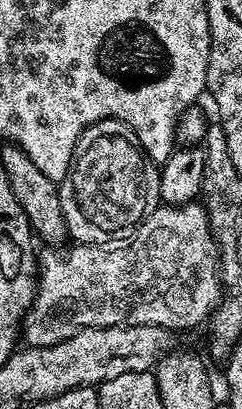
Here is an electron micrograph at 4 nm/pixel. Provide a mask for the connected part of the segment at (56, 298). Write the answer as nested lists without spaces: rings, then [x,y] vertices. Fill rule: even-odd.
[[[197,201],[186,202],[182,206],[159,205],[151,210],[150,215],[139,224],[138,229],[128,238],[121,238],[118,242],[105,242],[99,246],[83,246],[74,244],[65,252],[58,248],[46,248],[37,255],[36,258],[36,285],[34,287],[34,299],[30,309],[26,312],[26,317],[22,320],[20,338],[26,346],[51,346],[60,344],[68,340],[81,330],[88,328],[112,328],[113,326],[159,326],[171,332],[177,330],[190,330],[193,326],[201,327],[209,319],[212,311],[218,307],[219,300],[222,299],[222,271],[220,269],[220,255],[218,253],[218,242],[214,238],[214,233],[210,227],[210,221],[206,215],[205,205]]]

